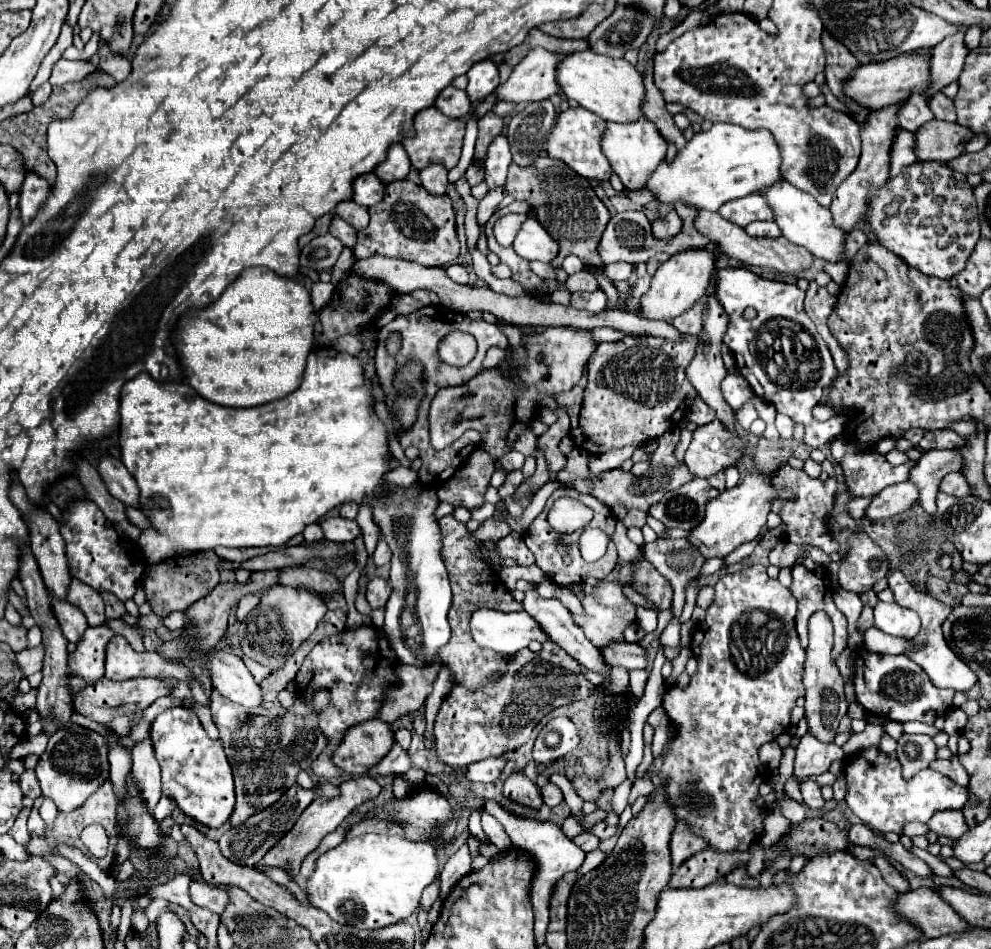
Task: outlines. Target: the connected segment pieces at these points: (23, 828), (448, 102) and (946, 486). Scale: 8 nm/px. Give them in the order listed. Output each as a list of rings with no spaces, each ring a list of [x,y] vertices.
[[[23,807],[21,809],[21,815],[17,817],[17,823],[11,827],[11,831],[9,831],[9,835],[17,841],[17,843],[21,843],[21,845],[27,845],[29,843],[29,839],[31,839],[31,835],[29,835],[29,831],[27,831],[27,817],[29,817],[29,807]]]
[[[455,87],[443,89],[435,101],[435,107],[441,109],[447,117],[465,117],[471,113],[471,101],[467,93]]]
[[[957,471],[957,473],[949,473],[943,479],[941,491],[949,493],[949,495],[955,495],[955,497],[967,497],[967,495],[971,495],[971,485],[969,485],[967,477],[961,471]]]

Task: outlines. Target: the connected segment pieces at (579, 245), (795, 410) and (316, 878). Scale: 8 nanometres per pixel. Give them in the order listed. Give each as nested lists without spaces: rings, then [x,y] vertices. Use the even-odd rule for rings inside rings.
[[[541,157],[537,163],[533,163],[533,167],[525,169],[513,163],[509,167],[505,187],[513,199],[531,203],[539,223],[559,243],[561,255],[553,261],[553,265],[559,265],[567,255],[577,255],[583,261],[601,265],[601,259],[597,259],[597,239],[601,239],[601,231],[605,231],[605,225],[609,223],[609,211],[599,201],[587,179],[575,175],[575,171],[565,167],[561,161]]]
[[[727,267],[719,271],[715,295],[731,317],[723,343],[733,351],[735,363],[739,367],[737,371],[749,381],[755,395],[775,405],[777,413],[783,413],[791,417],[793,423],[803,425],[803,443],[813,449],[823,447],[835,435],[843,433],[849,419],[843,417],[843,425],[837,425],[837,417],[823,423],[811,417],[811,409],[821,401],[823,389],[833,385],[837,369],[827,343],[821,339],[815,323],[803,309],[805,293],[793,283],[763,279],[749,269]],[[747,307],[757,311],[753,319],[743,317]]]
[[[361,835],[345,839],[317,859],[317,867],[307,881],[307,895],[317,909],[323,909],[337,923],[357,929],[381,929],[405,921],[417,907],[421,893],[439,877],[439,861],[435,847],[427,841],[409,841],[399,835]]]

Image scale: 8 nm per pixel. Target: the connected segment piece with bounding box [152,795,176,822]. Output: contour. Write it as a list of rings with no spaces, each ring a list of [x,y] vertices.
[[[162,795],[159,803],[152,813],[154,818],[159,822],[170,816],[175,808],[176,806],[173,804],[170,798],[166,795]]]

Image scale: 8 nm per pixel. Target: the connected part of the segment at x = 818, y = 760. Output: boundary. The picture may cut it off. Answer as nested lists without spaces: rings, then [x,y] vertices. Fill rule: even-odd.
[[[805,735],[799,739],[797,745],[797,757],[795,757],[795,769],[793,775],[797,781],[803,781],[811,775],[821,775],[829,771],[829,765],[835,759],[841,759],[845,753],[837,745],[825,745],[819,739],[813,739],[813,735]]]

